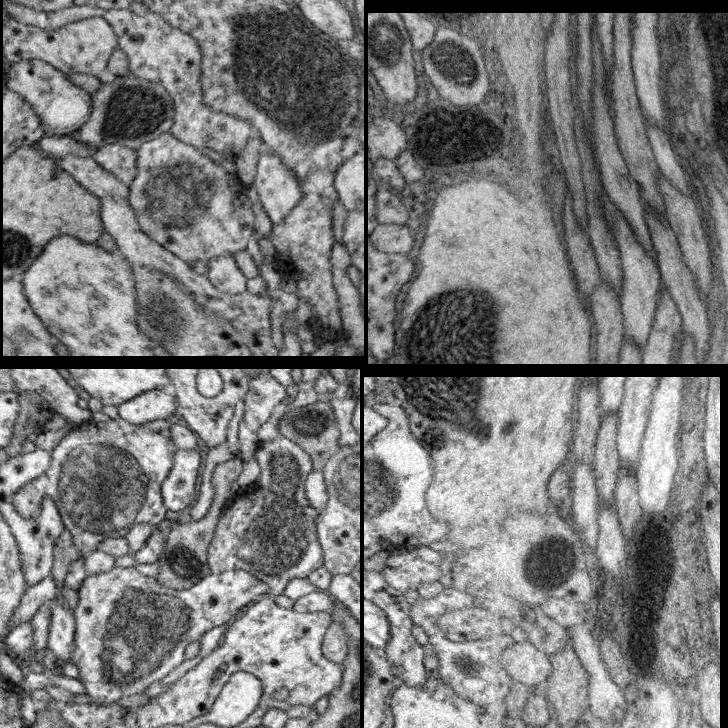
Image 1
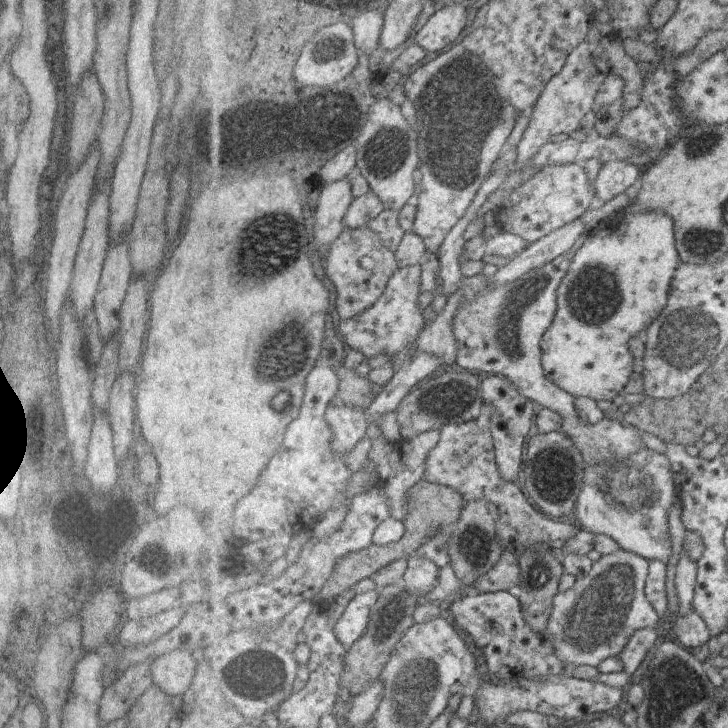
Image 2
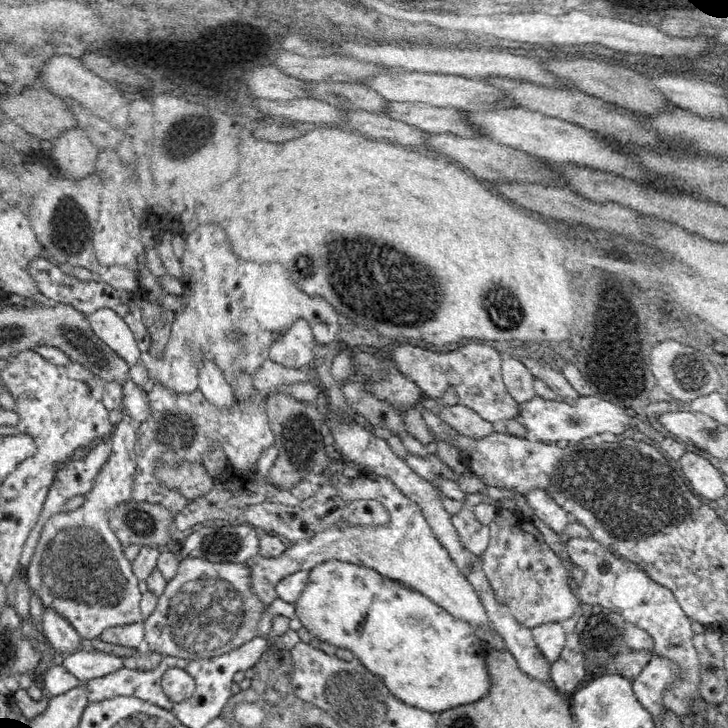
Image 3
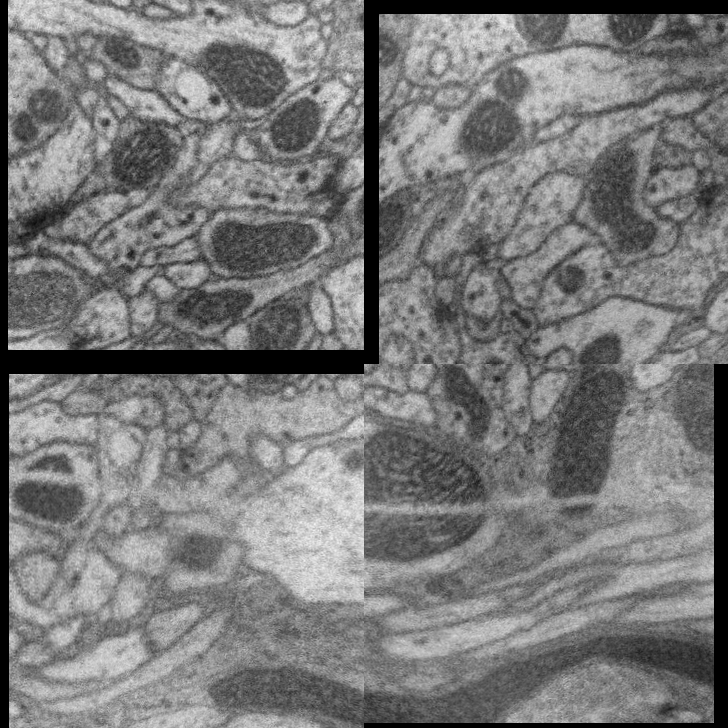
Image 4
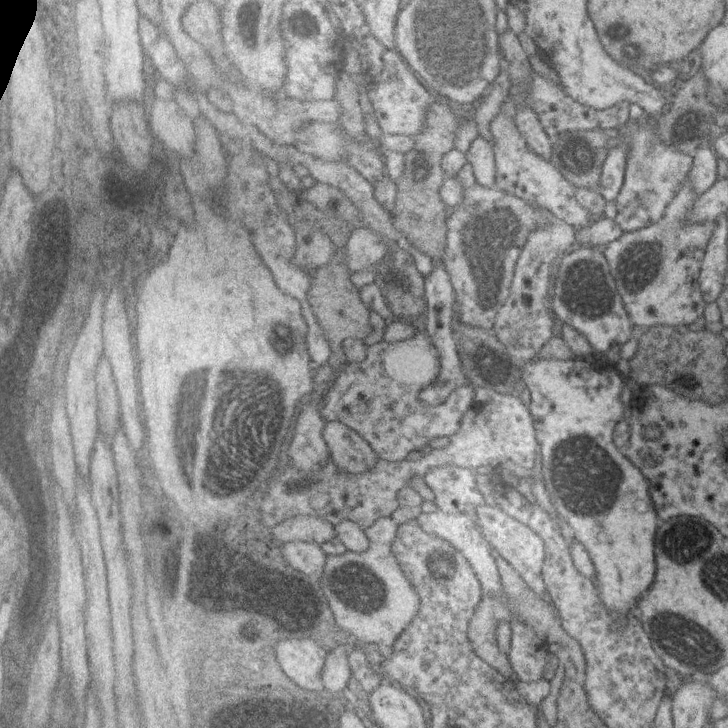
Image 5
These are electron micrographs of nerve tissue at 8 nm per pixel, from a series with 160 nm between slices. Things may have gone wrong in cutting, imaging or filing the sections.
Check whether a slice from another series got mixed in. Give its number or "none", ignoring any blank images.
none

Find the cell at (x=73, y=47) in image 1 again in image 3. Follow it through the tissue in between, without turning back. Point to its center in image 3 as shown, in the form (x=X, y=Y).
(x=649, y=686)

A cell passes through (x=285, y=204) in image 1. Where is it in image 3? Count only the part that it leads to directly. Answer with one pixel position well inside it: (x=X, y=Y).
(x=550, y=513)

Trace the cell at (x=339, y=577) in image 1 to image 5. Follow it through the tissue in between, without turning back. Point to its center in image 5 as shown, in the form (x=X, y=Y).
(x=401, y=105)

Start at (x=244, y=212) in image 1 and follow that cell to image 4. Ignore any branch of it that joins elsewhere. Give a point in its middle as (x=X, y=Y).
(x=550, y=203)

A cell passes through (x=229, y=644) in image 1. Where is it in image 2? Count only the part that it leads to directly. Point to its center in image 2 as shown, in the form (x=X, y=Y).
(x=430, y=663)

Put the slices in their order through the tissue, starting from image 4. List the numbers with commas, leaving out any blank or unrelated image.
4, 5, 2, 3, 1

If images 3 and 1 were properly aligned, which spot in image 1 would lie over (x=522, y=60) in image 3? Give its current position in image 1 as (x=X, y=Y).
(x=696, y=263)

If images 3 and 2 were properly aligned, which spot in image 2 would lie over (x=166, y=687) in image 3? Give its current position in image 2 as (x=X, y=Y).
(x=701, y=519)

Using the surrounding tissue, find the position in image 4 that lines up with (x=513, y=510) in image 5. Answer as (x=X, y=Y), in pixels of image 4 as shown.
(x=517, y=208)

